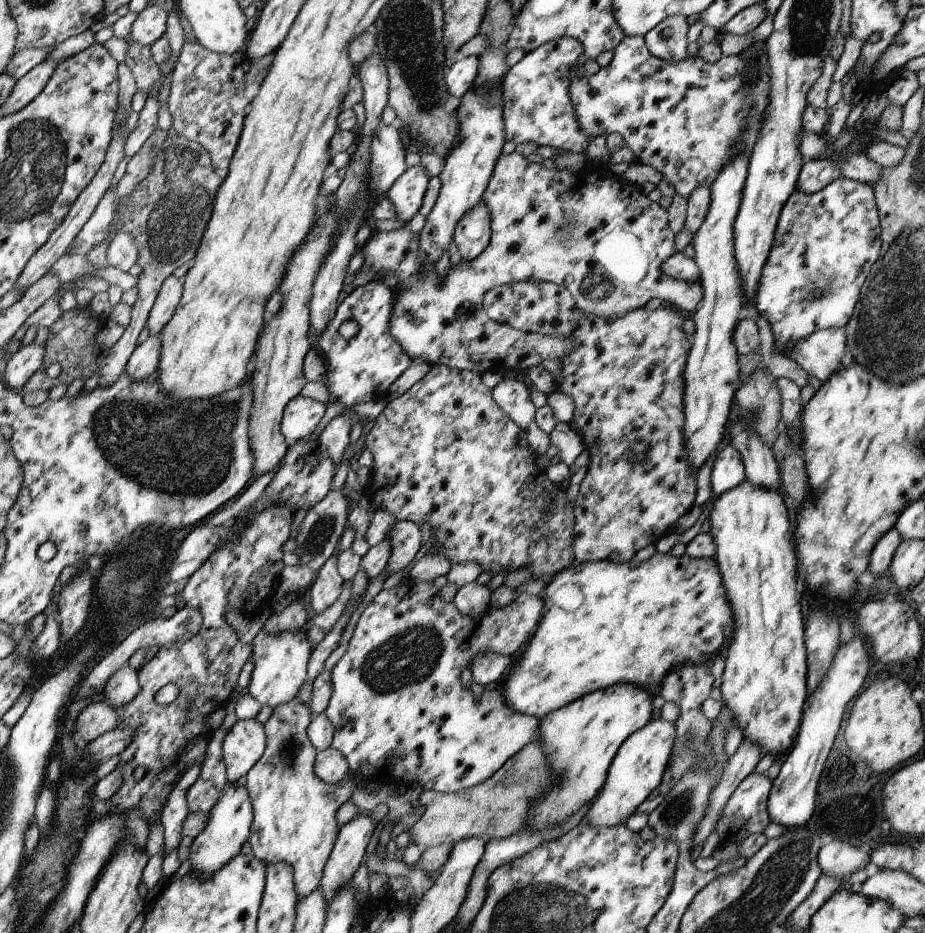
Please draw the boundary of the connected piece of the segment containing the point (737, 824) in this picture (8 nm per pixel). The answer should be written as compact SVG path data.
M754 772L750 773L735 788L726 806L722 809L721 817L715 828L720 846L728 846L732 843L737 846L740 842L744 842L748 836L764 832L768 823L771 822L767 809L767 800L772 790L772 783L773 781L768 778L767 774Z

